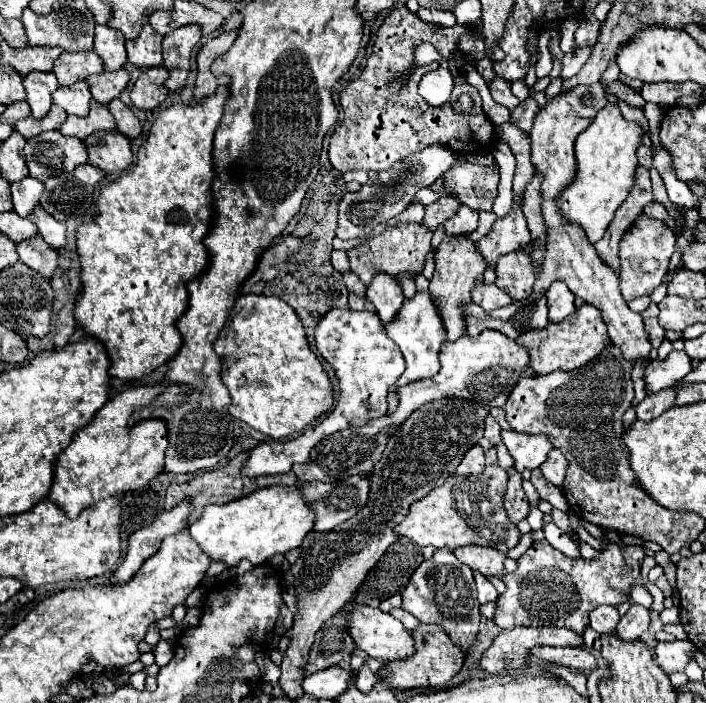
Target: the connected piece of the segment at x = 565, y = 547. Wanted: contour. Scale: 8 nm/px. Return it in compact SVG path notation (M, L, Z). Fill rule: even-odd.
M553 522L543 524L543 532L545 532L545 540L547 540L553 548L557 548L557 550L561 550L563 554L573 556L573 558L579 558L579 556L581 556L577 542L575 542L569 534L561 532Z

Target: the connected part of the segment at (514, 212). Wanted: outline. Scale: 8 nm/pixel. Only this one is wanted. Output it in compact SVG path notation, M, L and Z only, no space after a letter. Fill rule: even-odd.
M513 204L511 212L503 218L497 218L491 226L491 232L483 236L479 242L475 242L475 246L485 256L487 264L495 266L501 254L519 250L527 242L529 242L529 230L525 216L521 212L521 206Z

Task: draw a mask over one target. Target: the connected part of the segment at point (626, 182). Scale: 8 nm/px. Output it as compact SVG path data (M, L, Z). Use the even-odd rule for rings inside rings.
M607 104L597 112L591 126L583 130L575 140L575 160L577 174L575 180L561 190L557 196L559 214L571 222L579 224L585 232L585 238L595 244L611 224L615 210L629 194L629 186L633 186L633 174L637 168L637 146L641 144L643 128L635 122L627 122L619 106Z

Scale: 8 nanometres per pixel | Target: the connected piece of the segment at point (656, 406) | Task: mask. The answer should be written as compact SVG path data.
M665 388L657 394L647 394L643 402L637 404L637 418L657 418L667 408L675 404L675 388Z

